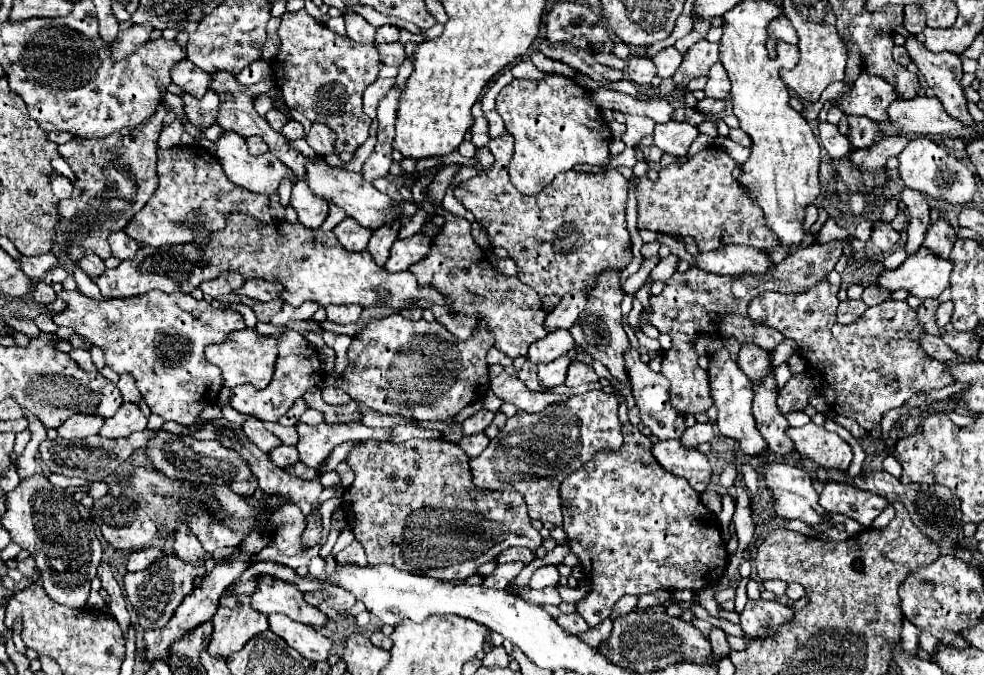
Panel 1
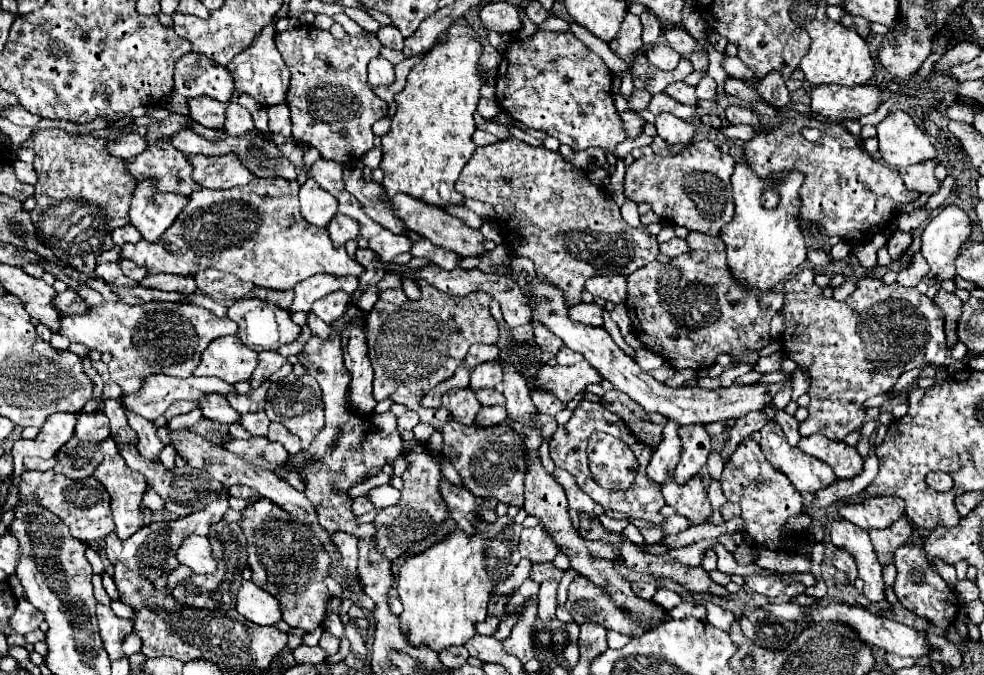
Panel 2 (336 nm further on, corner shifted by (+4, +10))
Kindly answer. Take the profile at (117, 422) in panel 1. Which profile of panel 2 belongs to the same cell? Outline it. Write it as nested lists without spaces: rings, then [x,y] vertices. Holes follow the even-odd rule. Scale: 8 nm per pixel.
[[[81,412],[77,416],[77,426],[75,426],[75,436],[81,438],[83,442],[95,442],[95,440],[107,440],[109,438],[109,424],[107,416],[103,412]]]

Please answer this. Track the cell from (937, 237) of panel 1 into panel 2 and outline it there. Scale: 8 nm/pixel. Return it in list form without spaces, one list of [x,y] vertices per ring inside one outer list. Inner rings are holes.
[[[927,160],[923,164],[899,168],[899,174],[901,174],[901,178],[909,190],[931,196],[931,194],[939,192],[939,180],[933,176],[935,164],[937,164],[935,160]]]

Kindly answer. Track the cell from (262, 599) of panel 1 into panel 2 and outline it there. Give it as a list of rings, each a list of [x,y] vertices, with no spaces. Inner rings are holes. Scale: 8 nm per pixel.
[[[189,536],[177,550],[177,560],[197,574],[215,574],[217,568],[207,536]]]

